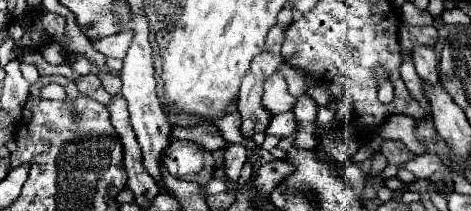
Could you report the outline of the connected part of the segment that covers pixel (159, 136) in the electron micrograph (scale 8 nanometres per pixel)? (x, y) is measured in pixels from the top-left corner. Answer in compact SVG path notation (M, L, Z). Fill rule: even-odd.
M134 16L130 18L128 24L122 26L122 30L134 30L134 40L132 46L128 48L128 54L124 58L124 68L122 68L122 94L128 102L132 126L138 138L138 144L144 154L144 168L148 174L156 180L156 184L162 188L162 164L160 164L160 154L170 146L172 140L172 126L170 120L162 108L162 102L156 96L156 80L154 80L154 66L152 66L152 48L148 44L148 20L144 16Z

